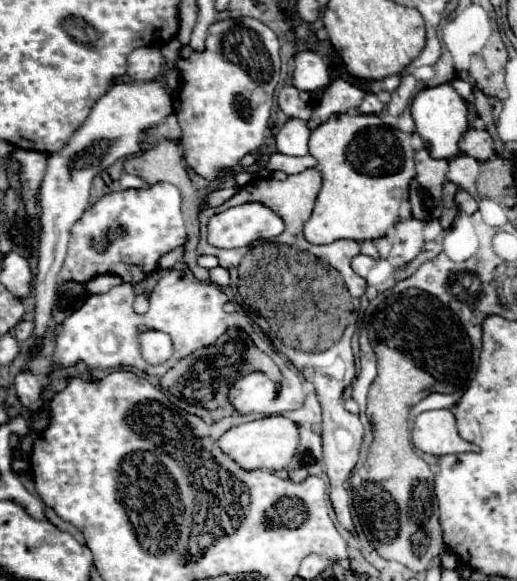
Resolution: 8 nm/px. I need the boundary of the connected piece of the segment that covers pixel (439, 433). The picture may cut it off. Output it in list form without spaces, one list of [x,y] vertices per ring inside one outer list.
[[[431,410],[419,414],[413,424],[413,444],[421,452],[433,456],[479,450],[479,446],[469,444],[459,436],[451,410]]]

